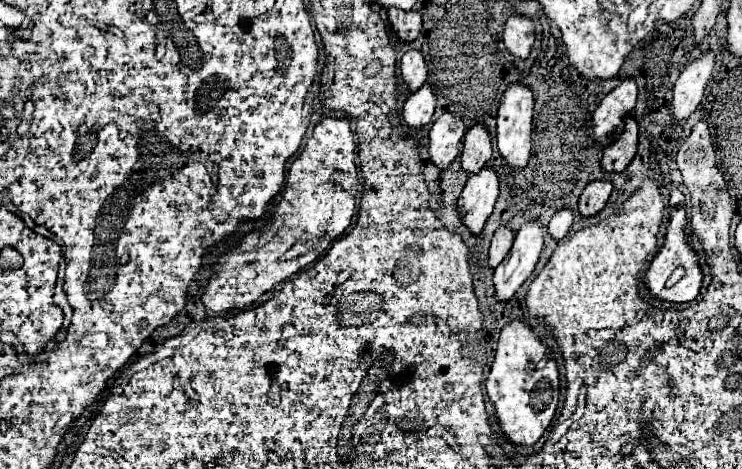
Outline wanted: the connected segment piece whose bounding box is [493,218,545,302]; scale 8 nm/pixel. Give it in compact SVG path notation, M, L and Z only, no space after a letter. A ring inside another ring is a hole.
M531 218L519 228L507 258L503 258L503 262L495 268L493 284L497 300L511 300L519 286L531 276L543 250L543 232L545 226L539 218Z

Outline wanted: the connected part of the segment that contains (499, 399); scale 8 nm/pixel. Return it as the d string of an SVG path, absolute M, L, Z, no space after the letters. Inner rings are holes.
M511 320L501 330L495 360L485 382L487 394L495 404L499 424L505 436L515 444L535 444L557 410L559 402L559 370L555 358L547 354L545 342L523 320ZM543 360L543 368L537 364Z

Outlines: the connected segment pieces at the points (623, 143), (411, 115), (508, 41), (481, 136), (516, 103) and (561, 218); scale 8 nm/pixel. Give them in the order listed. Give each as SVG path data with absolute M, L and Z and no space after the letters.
M627 114L627 118L623 122L625 122L623 134L619 134L619 138L615 138L615 142L611 142L609 146L603 148L601 168L605 172L625 170L625 166L633 160L633 156L637 152L637 122L631 114Z
M425 82L419 90L415 90L415 94L411 94L403 106L403 118L407 122L407 126L419 128L431 122L433 118L433 110L437 104L437 96L435 90L429 82Z
M513 14L505 22L503 42L507 50L517 58L527 58L531 52L531 46L535 42L535 24L529 16Z
M477 122L465 132L463 142L463 154L461 154L461 166L465 172L475 174L479 172L485 162L491 158L491 138L489 130L483 122Z
M511 82L507 84L507 90L503 92L503 98L499 102L497 110L497 148L501 156L513 166L513 168L525 168L527 158L531 154L531 118L535 108L535 92L523 84L523 82Z
M561 208L561 210L557 210L557 212L551 216L549 226L547 226L547 232L549 232L555 240L561 240L561 238L567 236L571 224L573 224L573 210Z

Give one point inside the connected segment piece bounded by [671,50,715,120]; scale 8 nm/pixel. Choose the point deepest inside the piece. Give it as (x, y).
(688, 90)

